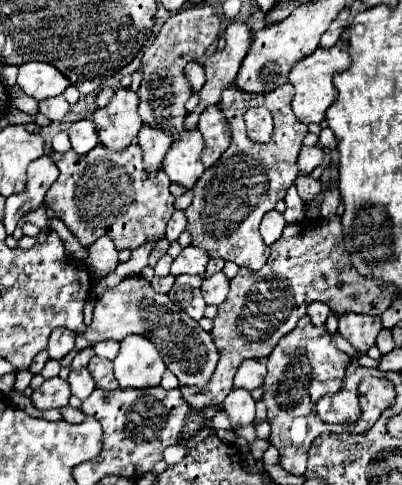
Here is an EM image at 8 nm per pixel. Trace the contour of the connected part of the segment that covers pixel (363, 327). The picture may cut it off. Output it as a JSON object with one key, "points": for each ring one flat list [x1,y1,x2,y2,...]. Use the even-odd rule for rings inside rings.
{"points":[[346,312,338,318,338,332,362,354,366,354,376,344,376,336,380,330,382,330,380,316]]}

